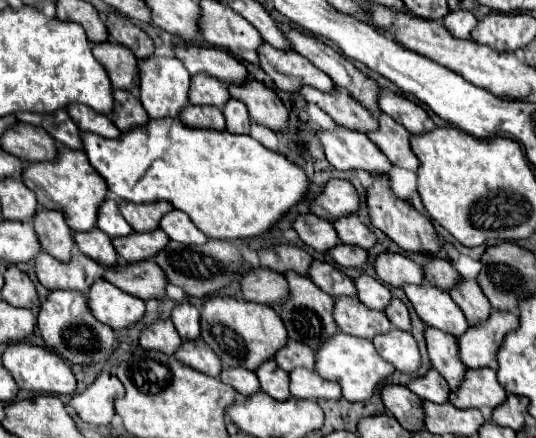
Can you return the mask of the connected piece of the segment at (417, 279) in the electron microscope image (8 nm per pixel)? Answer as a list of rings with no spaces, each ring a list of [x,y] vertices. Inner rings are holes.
[[[396,252],[380,254],[374,260],[374,270],[382,282],[398,286],[398,288],[402,284],[422,284],[424,282],[422,268],[416,266],[410,258],[396,254]]]

